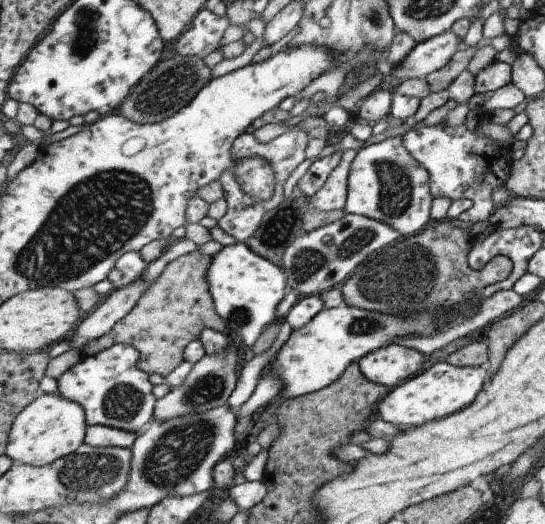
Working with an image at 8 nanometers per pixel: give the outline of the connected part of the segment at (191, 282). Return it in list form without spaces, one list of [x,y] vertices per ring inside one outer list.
[[[198,249],[171,261],[139,299],[137,306],[119,319],[109,333],[91,341],[84,354],[91,356],[121,343],[133,345],[141,353],[138,360],[141,370],[168,377],[185,361],[187,345],[201,339],[206,328],[224,334],[229,332],[228,322],[216,309],[209,288],[208,270],[212,262],[213,256],[202,256]]]

